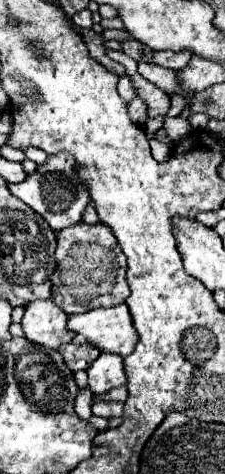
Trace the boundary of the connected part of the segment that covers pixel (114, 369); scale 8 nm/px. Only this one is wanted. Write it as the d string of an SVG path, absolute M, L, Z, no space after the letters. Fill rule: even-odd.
M100 353L100 357L88 369L88 387L100 395L126 383L122 357L116 353Z

